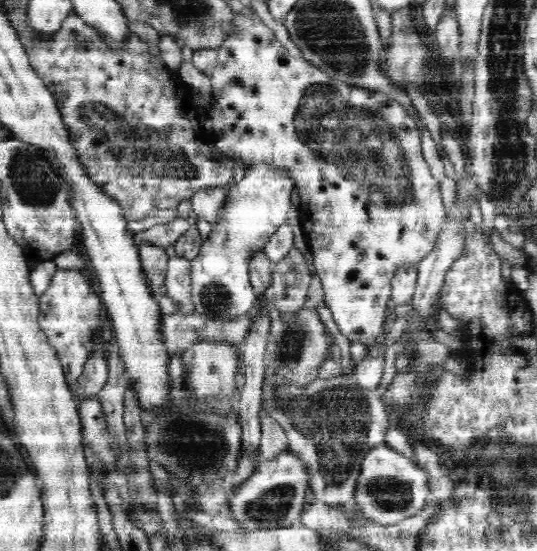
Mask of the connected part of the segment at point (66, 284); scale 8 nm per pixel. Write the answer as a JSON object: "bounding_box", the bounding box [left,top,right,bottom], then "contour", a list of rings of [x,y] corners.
{"bounding_box":[38,269,101,386],"contour":[[[58,269],[50,280],[48,290],[38,297],[39,326],[46,335],[50,346],[56,351],[58,360],[64,369],[68,386],[76,382],[82,374],[86,361],[93,352],[94,341],[100,334],[101,297],[94,293],[77,269]]]}

